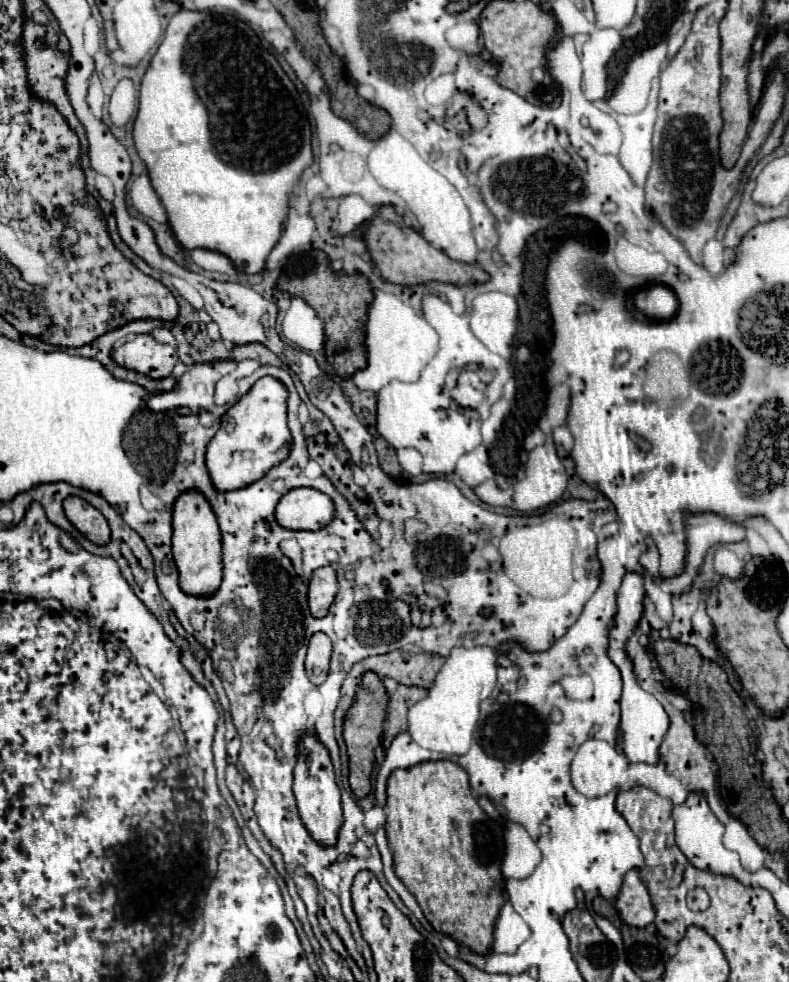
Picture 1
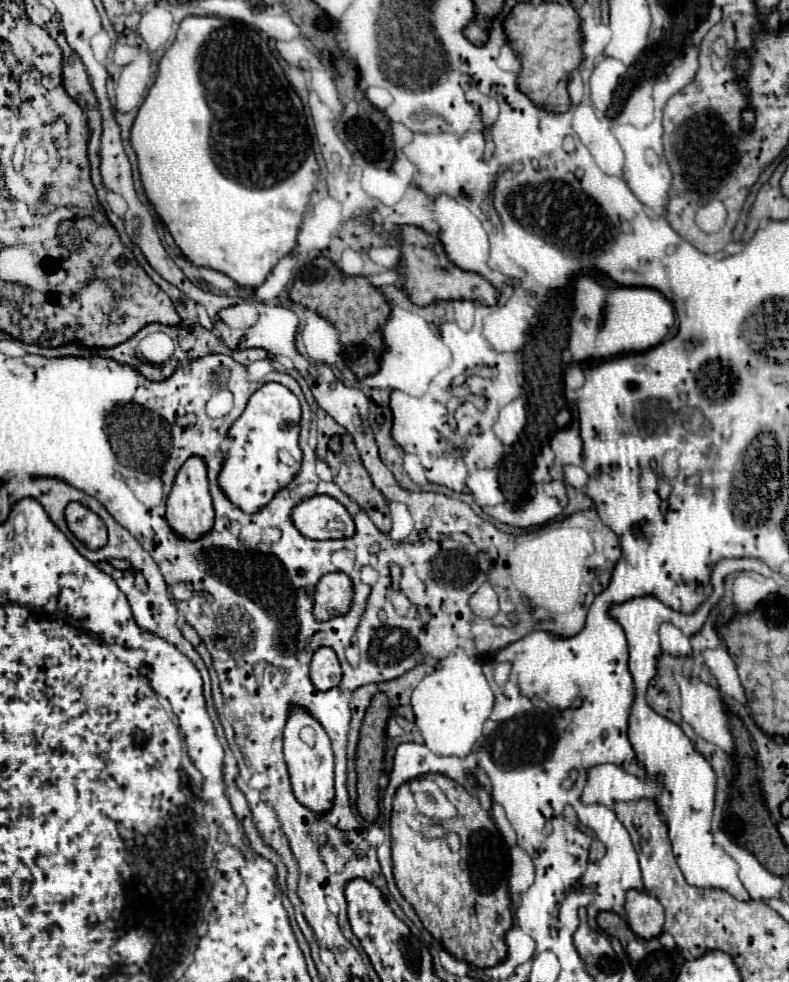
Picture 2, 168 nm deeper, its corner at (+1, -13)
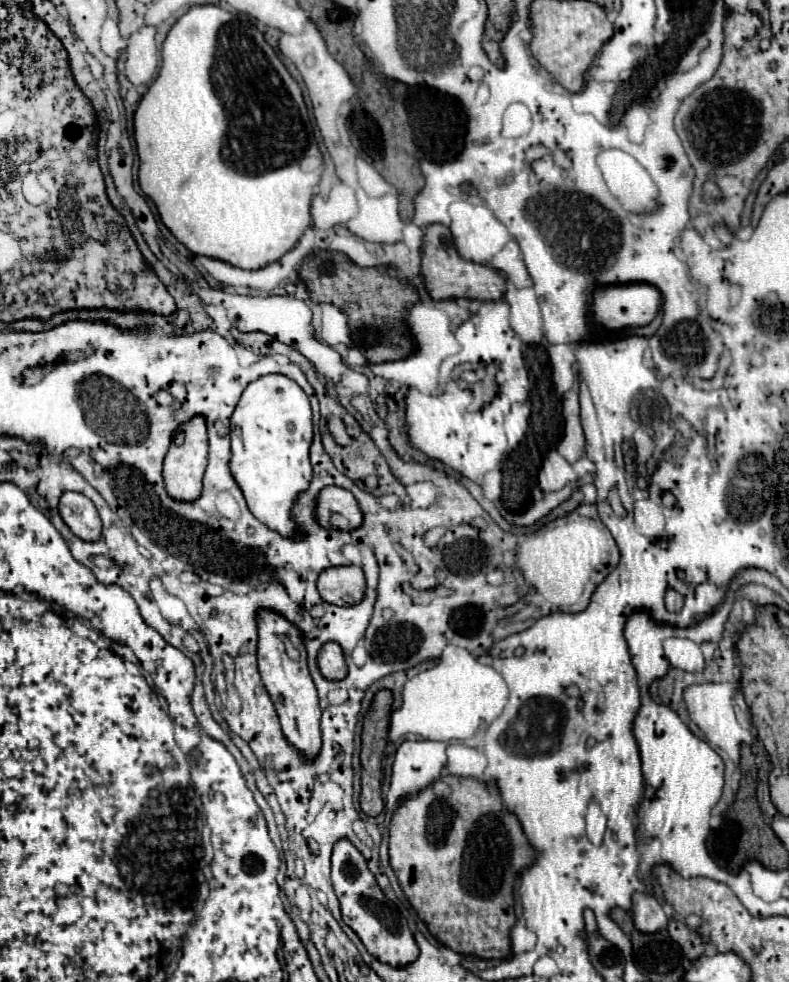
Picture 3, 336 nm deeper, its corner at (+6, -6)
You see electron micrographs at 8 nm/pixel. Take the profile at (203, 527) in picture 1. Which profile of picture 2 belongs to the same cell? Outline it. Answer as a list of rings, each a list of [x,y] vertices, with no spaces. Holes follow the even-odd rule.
[[[191,456],[179,468],[171,494],[167,498],[167,520],[171,528],[183,538],[201,538],[213,526],[213,502],[209,494],[209,480],[207,480],[207,464],[201,456]]]

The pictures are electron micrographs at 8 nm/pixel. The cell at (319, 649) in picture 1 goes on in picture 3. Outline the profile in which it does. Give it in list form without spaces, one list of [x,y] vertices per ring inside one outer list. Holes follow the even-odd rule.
[[[324,643],[318,651],[318,669],[326,679],[338,681],[346,677],[346,663],[338,643]]]

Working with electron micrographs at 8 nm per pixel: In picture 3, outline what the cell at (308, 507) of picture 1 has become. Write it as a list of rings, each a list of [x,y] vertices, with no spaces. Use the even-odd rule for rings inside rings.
[[[324,487],[318,493],[318,507],[316,507],[316,519],[324,529],[330,529],[328,515],[330,511],[338,511],[350,521],[350,529],[360,527],[362,513],[354,499],[354,495],[342,487]]]

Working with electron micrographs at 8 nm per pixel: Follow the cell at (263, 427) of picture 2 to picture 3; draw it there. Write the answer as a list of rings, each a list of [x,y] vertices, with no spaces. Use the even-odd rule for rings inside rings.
[[[264,375],[252,381],[234,413],[230,427],[230,473],[244,493],[248,509],[264,525],[284,537],[296,537],[290,507],[312,477],[308,449],[312,443],[312,411],[306,393],[284,375]]]

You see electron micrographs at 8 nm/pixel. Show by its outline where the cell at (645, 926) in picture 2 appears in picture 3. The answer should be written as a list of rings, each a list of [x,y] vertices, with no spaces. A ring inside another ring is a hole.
[[[646,893],[632,895],[632,913],[634,913],[634,925],[642,933],[656,933],[668,923],[668,917],[660,901]]]

